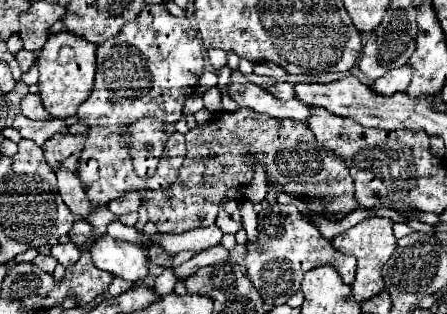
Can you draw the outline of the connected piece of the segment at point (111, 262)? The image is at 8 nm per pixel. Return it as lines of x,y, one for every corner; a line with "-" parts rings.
99,236
89,250
93,264
113,276
137,282
147,276
147,256
141,246
121,242
111,236

